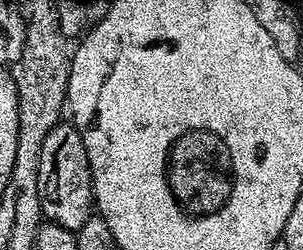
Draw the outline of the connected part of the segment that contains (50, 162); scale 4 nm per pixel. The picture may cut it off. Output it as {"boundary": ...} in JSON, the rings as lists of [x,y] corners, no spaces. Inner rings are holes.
{"boundary":[[[60,122],[44,138],[44,150],[38,171],[38,193],[43,217],[51,224],[64,226],[72,233],[88,222],[95,211],[94,180],[90,177],[90,163],[82,136],[73,123]]]}

